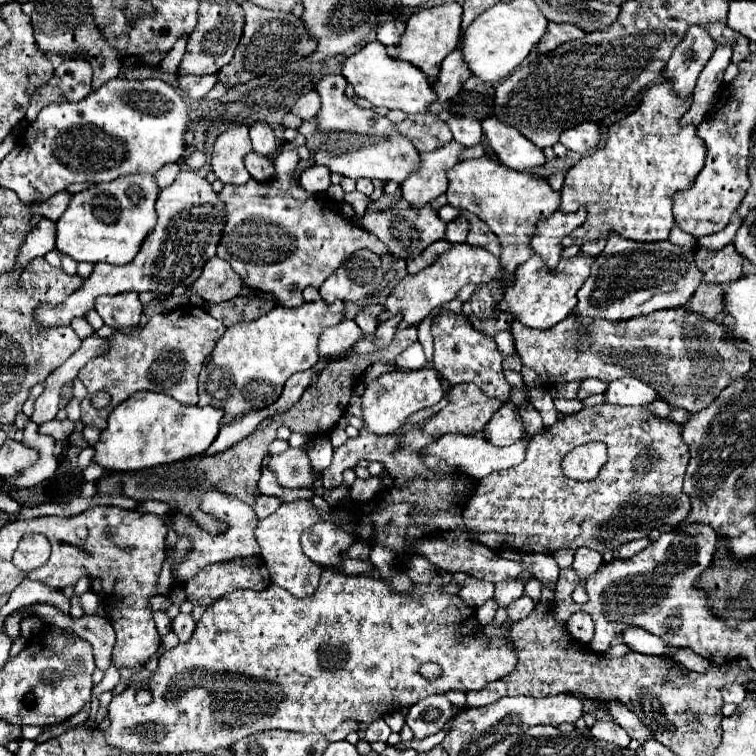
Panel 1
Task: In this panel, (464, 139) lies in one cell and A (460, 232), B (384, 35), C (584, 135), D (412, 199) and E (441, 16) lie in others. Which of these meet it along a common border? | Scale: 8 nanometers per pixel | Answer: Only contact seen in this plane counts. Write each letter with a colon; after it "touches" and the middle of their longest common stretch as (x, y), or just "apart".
A: apart
B: apart
C: apart
D: touches (458, 142)
E: apart

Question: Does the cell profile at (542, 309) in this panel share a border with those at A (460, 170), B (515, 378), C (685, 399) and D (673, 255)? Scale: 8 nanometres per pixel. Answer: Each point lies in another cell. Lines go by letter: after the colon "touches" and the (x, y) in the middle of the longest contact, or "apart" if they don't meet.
A: touches (519, 265)
B: apart
C: touches (542, 329)
D: touches (582, 284)

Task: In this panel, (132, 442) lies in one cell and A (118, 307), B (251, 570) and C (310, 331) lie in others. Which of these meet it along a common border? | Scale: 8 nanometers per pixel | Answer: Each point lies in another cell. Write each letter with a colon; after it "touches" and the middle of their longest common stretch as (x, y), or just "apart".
A: apart
B: apart
C: touches (223, 414)

